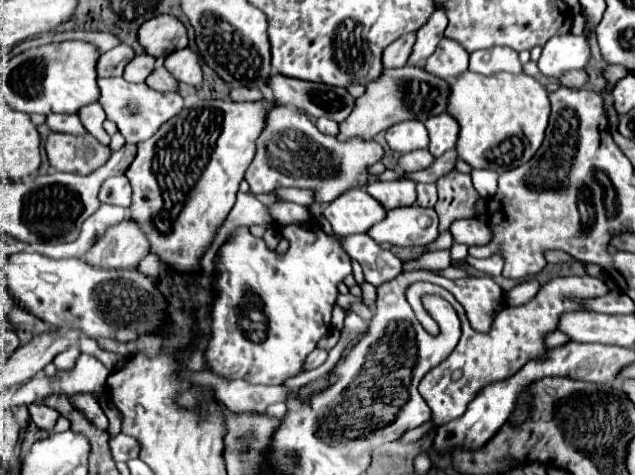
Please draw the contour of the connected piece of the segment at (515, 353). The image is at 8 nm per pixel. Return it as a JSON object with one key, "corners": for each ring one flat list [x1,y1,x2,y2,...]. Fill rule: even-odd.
{"corners":[[571,276,571,278,555,278,551,282,547,282,533,300,529,300,527,304,521,306,505,306,499,314,497,320,493,322,491,332,487,334,479,334,475,332,465,316,463,306,441,286,429,284,429,282,415,282,407,288,407,302,413,308,417,320,422,324,424,329,432,334,437,335,440,332,438,324,421,308,421,296,423,294,437,294,441,298,445,298,457,312,459,320,461,320,461,340,455,346,455,350,449,354,447,360,443,360,439,366,435,366,433,370,429,370,421,384,419,384,419,392,425,398,425,402,429,404,429,408,433,410,433,424,441,426,447,424,449,420,455,420,457,416,461,416,469,404,469,400,473,400,477,396,477,392,491,382,503,380,511,374,515,374,525,362,529,362,531,358,539,358,541,354,545,354,545,344,543,338,547,332,555,330,557,326,557,314,565,312,565,310,581,310,577,304,573,304,569,298,577,296,577,298,593,298,593,296,603,296,607,294,609,288,605,286,605,282,601,278,595,276]]}

